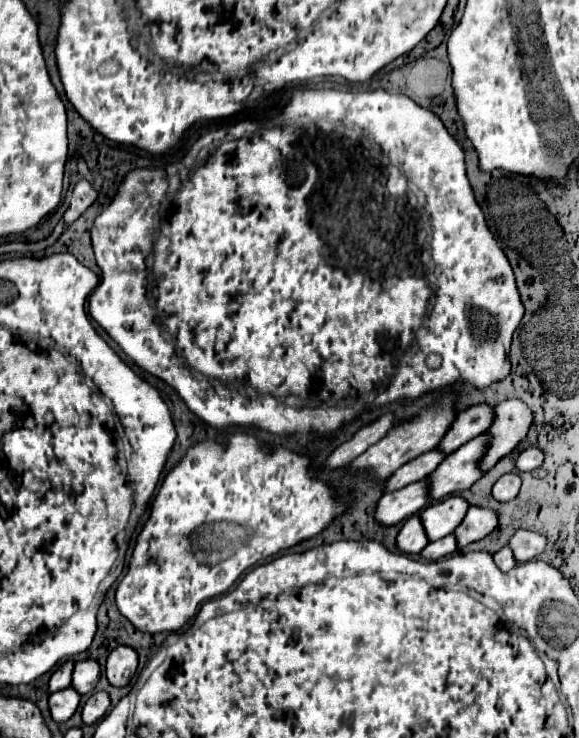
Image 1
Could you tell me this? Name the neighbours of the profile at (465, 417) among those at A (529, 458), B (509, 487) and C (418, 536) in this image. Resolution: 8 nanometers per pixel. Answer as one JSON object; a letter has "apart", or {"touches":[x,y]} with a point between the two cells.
{"A":"apart","B":"apart","C":"apart"}

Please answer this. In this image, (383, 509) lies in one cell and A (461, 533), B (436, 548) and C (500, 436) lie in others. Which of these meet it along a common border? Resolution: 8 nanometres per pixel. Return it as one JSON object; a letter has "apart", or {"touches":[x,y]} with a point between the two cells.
{"A":"apart","B":"apart","C":"apart"}

